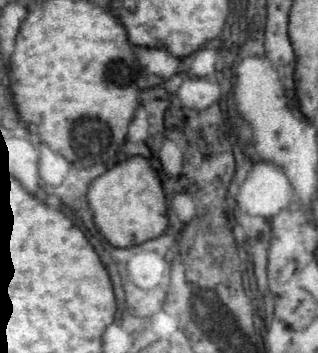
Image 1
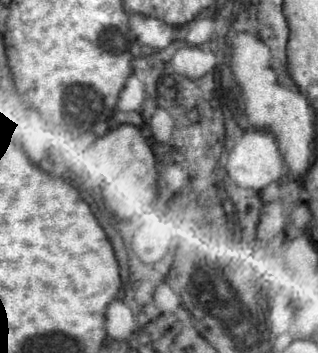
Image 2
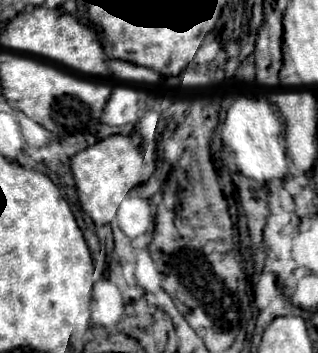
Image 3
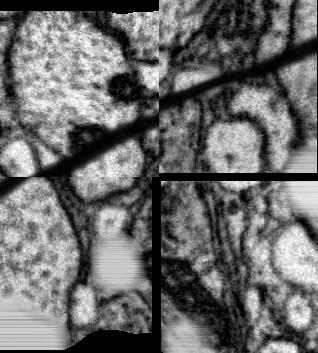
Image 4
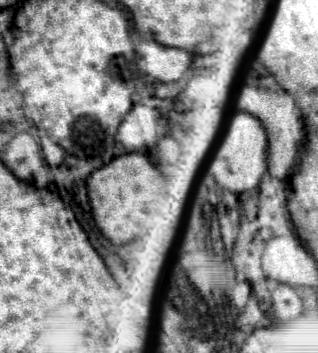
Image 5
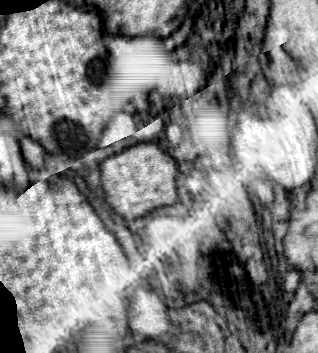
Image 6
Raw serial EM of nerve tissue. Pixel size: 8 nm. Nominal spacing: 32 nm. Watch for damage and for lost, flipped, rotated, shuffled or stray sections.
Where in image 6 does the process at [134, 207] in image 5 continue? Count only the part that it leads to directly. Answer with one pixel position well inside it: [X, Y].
[139, 180]

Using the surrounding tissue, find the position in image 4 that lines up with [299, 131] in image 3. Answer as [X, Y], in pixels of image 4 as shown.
[275, 141]

